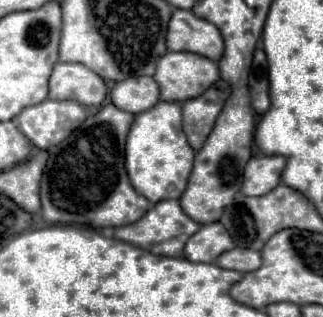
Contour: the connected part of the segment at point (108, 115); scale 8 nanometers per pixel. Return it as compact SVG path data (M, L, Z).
M105 104L99 108L97 114L89 116L67 140L51 148L41 178L41 214L47 222L51 224L75 222L79 226L85 224L91 228L107 228L107 226L115 228L137 222L151 208L151 202L145 200L145 196L137 194L135 188L129 184L125 172L123 148L125 148L125 136L129 132L129 120L133 120L133 114L121 112L113 104Z

